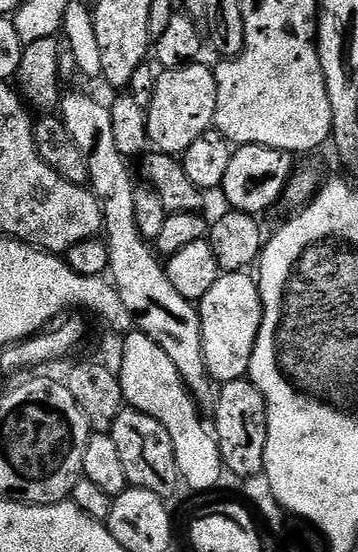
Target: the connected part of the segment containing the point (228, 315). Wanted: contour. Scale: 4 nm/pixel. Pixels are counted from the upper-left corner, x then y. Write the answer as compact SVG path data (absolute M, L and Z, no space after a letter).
M249 272L222 273L212 291L197 306L202 321L202 346L206 369L215 382L243 380L249 374L254 344L262 322L262 300L258 282Z

